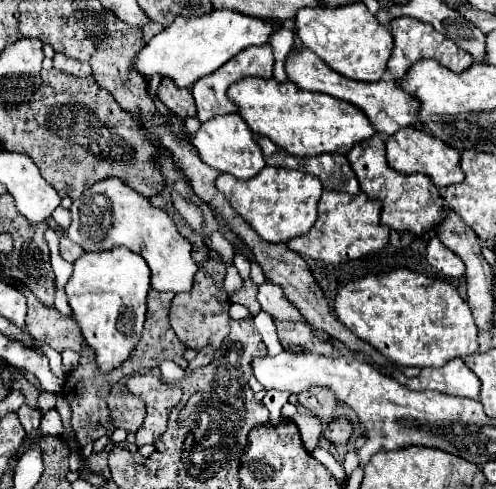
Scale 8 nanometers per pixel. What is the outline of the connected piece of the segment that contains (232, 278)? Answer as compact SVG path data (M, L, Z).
M224 263L226 265L226 277L224 277L224 289L228 293L234 293L242 287L242 277L238 273L238 269L234 267L234 263Z

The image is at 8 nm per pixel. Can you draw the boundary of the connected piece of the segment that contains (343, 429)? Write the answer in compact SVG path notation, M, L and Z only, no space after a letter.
M334 419L326 425L324 429L324 437L330 441L330 443L348 443L350 437L352 437L352 423L346 421L346 419Z

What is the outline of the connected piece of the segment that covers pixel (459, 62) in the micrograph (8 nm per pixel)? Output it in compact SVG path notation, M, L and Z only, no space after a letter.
M398 17L390 23L390 27L392 27L392 35L394 35L394 51L392 51L392 57L388 59L388 71L394 79L402 79L406 75L406 71L422 59L436 59L438 63L452 69L454 73L462 73L474 63L466 51L458 49L458 45L454 45L454 41L446 39L430 23L422 23L414 17Z

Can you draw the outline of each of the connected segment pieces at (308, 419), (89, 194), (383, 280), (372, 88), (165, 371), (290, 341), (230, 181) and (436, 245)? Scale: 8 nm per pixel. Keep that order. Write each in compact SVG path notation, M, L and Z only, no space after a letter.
M296 413L294 419L292 419L298 429L300 429L300 435L302 435L302 441L304 441L304 447L312 453L318 445L318 439L320 439L320 433L322 433L322 423L318 417L314 415L308 415L308 413Z
M108 177L94 183L90 189L86 189L86 193L82 193L82 197L72 203L70 211L72 225L68 229L68 237L82 245L84 251L102 251L124 245L146 259L152 271L154 289L182 293L192 287L192 279L198 271L190 255L192 245L178 233L166 211L154 207L150 199L130 189L118 177Z
M410 269L366 277L350 281L338 291L334 311L356 337L370 343L394 365L442 367L454 357L476 353L478 329L468 303L458 295L454 285Z
M304 49L302 53L290 53L286 59L286 73L288 79L292 79L300 89L304 91L318 91L332 95L336 99L348 101L354 107L362 109L362 113L368 117L370 125L376 129L376 133L394 135L396 131L404 127L418 127L420 125L420 101L404 91L398 81L378 81L378 83L364 83L364 81L350 81L346 77L340 77L334 69L330 69L318 55L314 55L310 49Z
M162 361L160 373L162 373L162 379L168 383L178 383L184 377L184 369L174 365L174 361Z
M274 321L278 329L278 337L286 349L304 349L306 353L316 355L334 355L334 347L330 341L320 339L312 333L310 325L304 321Z
M264 167L256 177L246 181L232 175L220 175L214 185L228 199L232 209L240 213L264 241L286 243L292 237L304 235L316 223L316 203L322 195L322 183L314 175Z
M432 237L430 243L428 243L428 263L432 267L436 267L438 271L442 271L444 275L454 277L454 279L462 277L464 271L466 271L462 259L454 251L450 251L448 247L444 247L438 241L438 237Z

